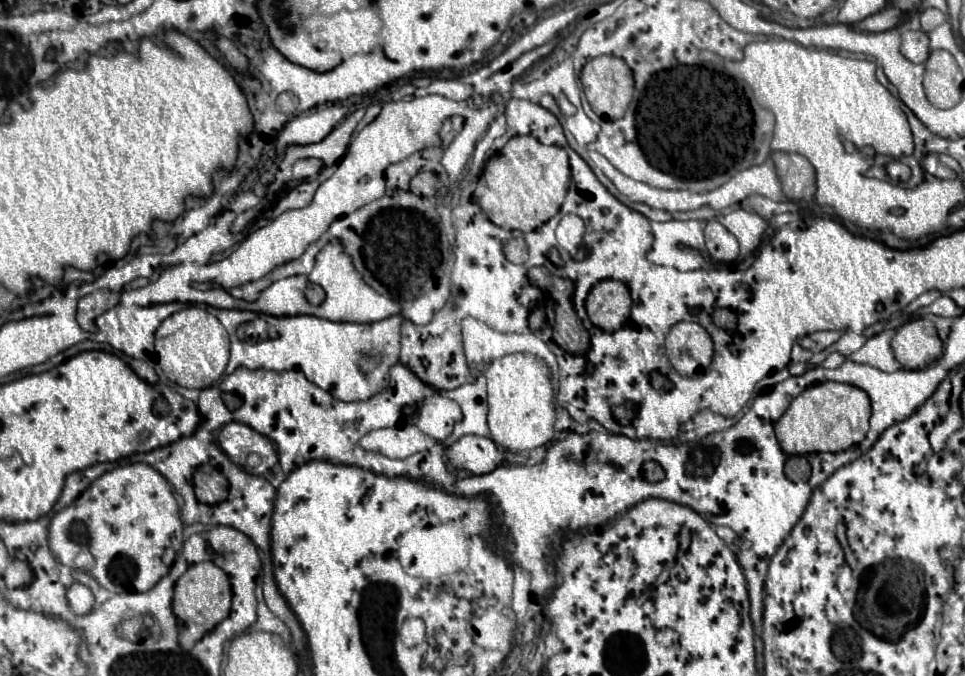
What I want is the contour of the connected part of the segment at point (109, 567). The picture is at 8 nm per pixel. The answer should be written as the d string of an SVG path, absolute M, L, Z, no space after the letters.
M130 463L104 473L72 505L58 511L50 521L48 541L54 557L72 569L74 557L82 551L82 547L88 547L94 557L94 567L90 573L96 577L96 581L110 593L128 593L152 589L170 571L174 557L182 549L182 529L180 507L168 481L146 463Z

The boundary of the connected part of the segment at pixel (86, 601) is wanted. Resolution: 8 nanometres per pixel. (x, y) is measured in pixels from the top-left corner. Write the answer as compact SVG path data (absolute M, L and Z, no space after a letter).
M72 583L66 591L66 599L76 615L86 615L94 609L94 593L82 583Z

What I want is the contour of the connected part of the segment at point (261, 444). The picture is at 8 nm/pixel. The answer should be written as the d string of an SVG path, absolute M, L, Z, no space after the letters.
M242 423L224 425L218 433L218 443L220 443L220 449L232 459L232 463L244 469L248 469L246 465L248 455L256 453L260 457L260 465L248 469L252 475L264 475L270 467L278 463L272 441L248 425L242 425Z

